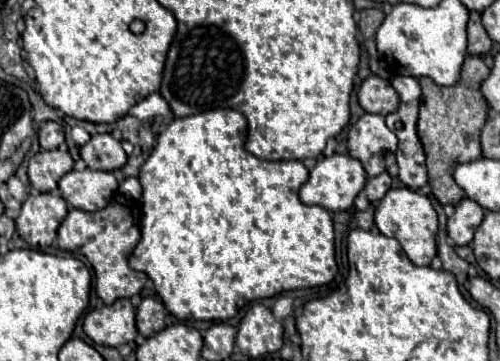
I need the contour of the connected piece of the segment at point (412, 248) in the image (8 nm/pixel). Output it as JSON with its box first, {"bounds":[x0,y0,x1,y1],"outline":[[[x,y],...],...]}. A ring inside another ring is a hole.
{"bounds":[375,187,437,265],"outline":[[[409,187],[387,191],[387,195],[379,201],[379,205],[375,209],[375,225],[383,235],[395,237],[401,243],[405,255],[415,265],[429,265],[431,259],[437,255],[437,243],[435,243],[437,213],[433,209],[429,197],[417,193]]]}

